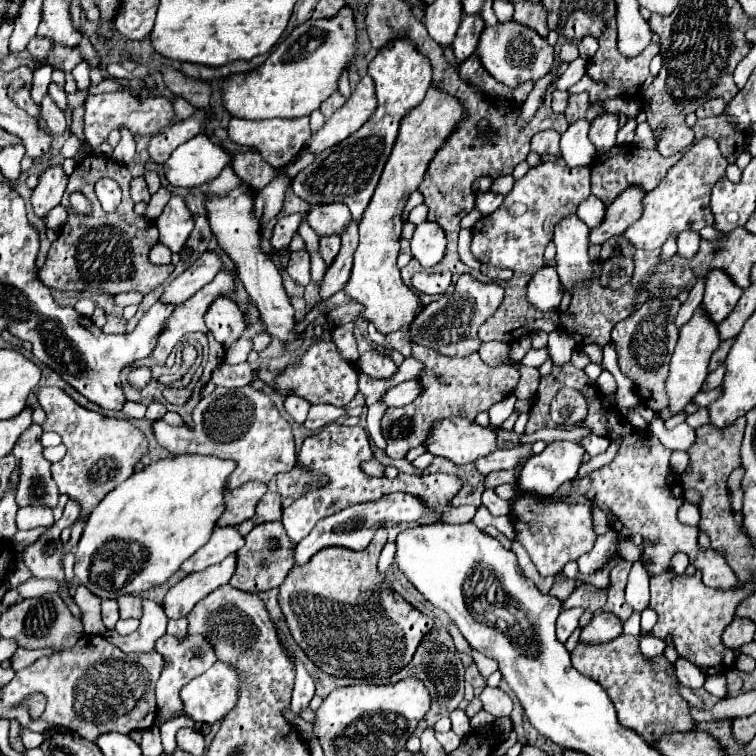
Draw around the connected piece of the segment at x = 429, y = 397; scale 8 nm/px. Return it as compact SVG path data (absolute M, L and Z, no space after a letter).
M412 342L412 356L424 364L420 374L422 392L404 408L388 408L382 418L382 434L388 442L386 454L390 458L406 458L408 450L422 444L432 434L434 422L442 418L462 416L466 420L474 420L478 412L488 410L492 404L510 396L520 380L520 372L516 368L490 368L480 360L478 354L470 354L468 358L448 358L432 348Z

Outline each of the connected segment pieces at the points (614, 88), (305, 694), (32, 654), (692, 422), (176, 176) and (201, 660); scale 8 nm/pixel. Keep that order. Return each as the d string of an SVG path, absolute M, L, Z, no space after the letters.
M608 28L604 30L604 34L600 36L598 40L600 48L598 52L588 60L588 70L586 74L590 74L592 78L600 78L600 80L606 80L606 88L601 94L601 98L618 98L618 96L628 96L630 90L640 90L640 86L646 82L646 80L652 80L652 74L648 70L648 64L650 60L658 54L658 46L656 44L650 44L642 54L634 56L634 58L626 58L618 52L618 46L616 46L616 30L614 28Z
M294 658L294 664L296 664L296 684L294 684L294 694L292 694L292 712L294 716L300 716L300 712L304 708L308 708L312 696L314 696L314 680L310 678L310 674L306 672L304 664L298 662Z
M18 647L14 655L12 656L12 666L14 671L21 670L33 664L42 656L52 656L52 648L42 648L38 650L28 650L22 647Z
M700 408L696 414L692 414L690 418L686 418L686 424L692 426L692 428L698 428L698 426L704 426L710 422L710 414L708 414L708 408Z
M198 134L198 136L190 138L188 142L184 142L180 148L176 148L172 152L172 156L166 162L166 180L172 186L192 188L192 186L200 186L200 184L212 182L214 178L220 176L220 172L226 166L232 166L232 154L228 154L222 146L214 144L206 134Z
M164 634L162 638L156 640L156 650L164 656L166 664L162 670L162 676L156 684L156 702L158 702L158 712L164 718L176 718L178 712L184 712L184 702L180 700L180 690L184 684L188 684L192 678L204 674L214 662L216 656L212 654L212 646L208 646L208 642L200 636L186 636L184 640L178 640L174 636Z

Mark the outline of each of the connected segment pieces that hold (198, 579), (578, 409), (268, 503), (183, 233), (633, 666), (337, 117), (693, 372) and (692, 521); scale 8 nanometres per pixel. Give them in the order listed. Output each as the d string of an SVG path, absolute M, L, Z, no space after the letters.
M232 554L224 558L220 564L208 566L202 572L192 572L176 586L172 586L164 598L166 616L174 620L186 616L206 594L210 594L222 584L228 584L232 574L236 572L236 562L238 554Z
M564 388L560 390L554 400L552 400L552 420L554 422L564 422L566 426L570 424L580 424L586 416L586 400L578 390L572 388Z
M266 492L266 496L258 502L256 514L238 526L240 534L248 534L254 526L264 522L280 522L282 520L282 496L278 492Z
M172 196L156 220L160 230L160 242L166 244L172 252L180 252L194 228L192 212L184 204L182 196Z
M618 636L606 644L578 644L572 652L572 666L584 676L596 680L610 696L616 706L618 720L622 726L636 730L644 738L652 738L652 734L668 734L668 732L688 732L694 730L694 720L688 710L686 720L686 700L676 690L676 676L672 664L648 662L646 656L640 654L638 642L632 636Z
M366 74L358 82L350 100L336 114L332 114L332 118L328 118L326 124L316 134L310 136L310 140L306 142L306 150L320 154L322 150L332 148L334 144L340 144L356 130L360 130L360 126L364 126L364 122L368 122L368 118L374 112L376 112L374 80Z
M698 306L696 312L692 314L692 318L680 328L680 338L678 338L678 344L672 354L672 362L670 362L670 374L666 378L666 394L670 400L668 408L670 408L672 416L684 414L686 404L690 404L692 398L700 392L700 388L708 376L710 356L718 348L718 344L720 344L718 326L710 320L710 316L704 312L704 308Z
M684 500L684 504L680 506L678 510L678 520L682 524L688 524L688 526L696 526L698 520L700 520L700 512L698 512L698 506L694 506L692 502Z

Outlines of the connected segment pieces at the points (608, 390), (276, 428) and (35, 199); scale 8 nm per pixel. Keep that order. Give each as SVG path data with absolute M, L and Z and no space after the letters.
M607 370L602 371L602 373L596 381L596 385L598 389L601 390L600 392L605 396L615 394L618 389L614 377Z
M244 386L244 388L216 388L210 396L206 396L206 398L202 398L200 402L198 402L198 406L194 408L194 412L192 412L192 422L194 422L194 426L190 426L190 424L182 424L182 426L168 426L164 420L158 420L158 422L154 422L154 436L156 436L156 440L160 442L160 446L164 446L170 454L210 454L210 456L218 456L218 458L230 458L230 460L236 460L238 462L238 468L234 470L234 474L232 474L232 478L228 478L228 488L236 488L236 486L242 486L242 484L246 484L246 482L250 482L250 480L262 480L262 482L270 482L276 474L280 474L280 472L290 472L294 466L296 466L296 446L294 446L294 436L292 436L292 430L290 430L290 424L278 414L278 410L276 410L276 406L272 404L272 400L266 396L266 394L262 394L260 390L254 390L252 386Z
M60 164L48 166L40 176L38 176L38 184L32 190L32 208L36 212L36 216L44 218L44 214L48 214L50 208L60 204L60 198L66 190L68 184L68 176L64 174Z

